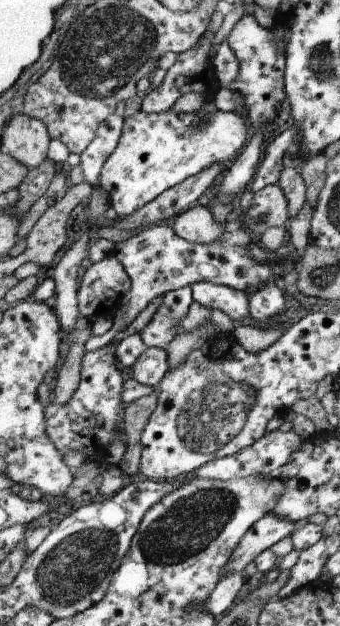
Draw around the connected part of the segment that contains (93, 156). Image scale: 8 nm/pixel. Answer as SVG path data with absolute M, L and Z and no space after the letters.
M113 113L107 122L101 124L97 130L96 139L89 145L87 151L81 155L85 182L95 186L99 182L99 176L109 157L119 146L123 136L124 117Z

